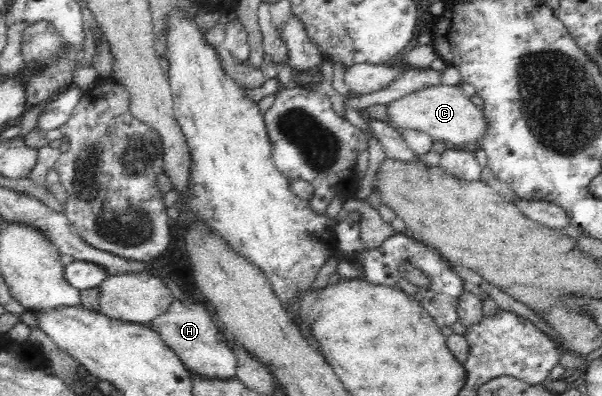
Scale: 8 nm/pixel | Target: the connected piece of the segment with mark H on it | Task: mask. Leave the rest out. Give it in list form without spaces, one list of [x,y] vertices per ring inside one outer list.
[[[173,297],[171,305],[151,323],[154,325],[153,329],[163,338],[163,342],[179,356],[189,373],[193,372],[205,378],[233,379],[236,377],[237,356],[231,347],[220,341],[213,317],[213,310],[206,302],[191,303]]]

